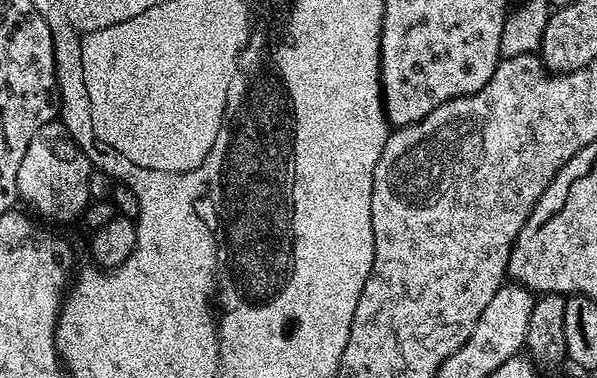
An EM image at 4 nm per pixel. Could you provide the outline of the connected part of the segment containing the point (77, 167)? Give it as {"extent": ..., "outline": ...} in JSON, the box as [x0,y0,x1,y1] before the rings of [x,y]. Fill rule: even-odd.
{"extent":[17,121,93,221],"outline":[[[61,121],[46,123],[33,135],[32,141],[21,159],[17,177],[20,200],[26,202],[40,218],[49,217],[55,221],[71,221],[80,218],[90,202],[93,164]]]}

